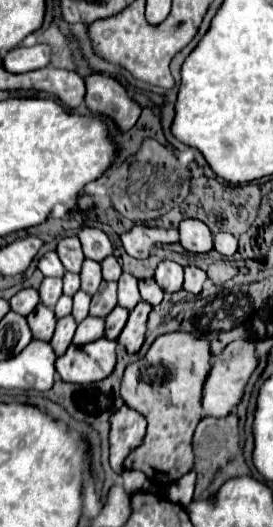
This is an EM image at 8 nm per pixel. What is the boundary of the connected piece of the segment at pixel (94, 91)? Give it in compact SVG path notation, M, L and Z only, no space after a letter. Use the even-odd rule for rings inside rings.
M93 72L85 78L91 96L85 96L85 102L91 112L111 116L121 130L129 130L141 116L141 106L129 98L127 90L111 76Z

